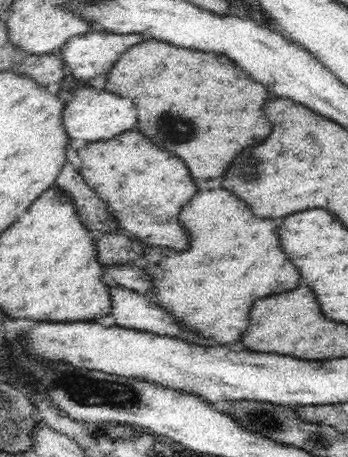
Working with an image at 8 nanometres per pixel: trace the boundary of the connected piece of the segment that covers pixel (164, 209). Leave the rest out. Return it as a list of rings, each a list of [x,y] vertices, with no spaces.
[[[122,132],[103,142],[92,142],[78,150],[84,181],[110,208],[118,220],[118,232],[148,247],[188,250],[190,238],[178,220],[180,208],[198,192],[186,164],[160,150],[138,132]]]

